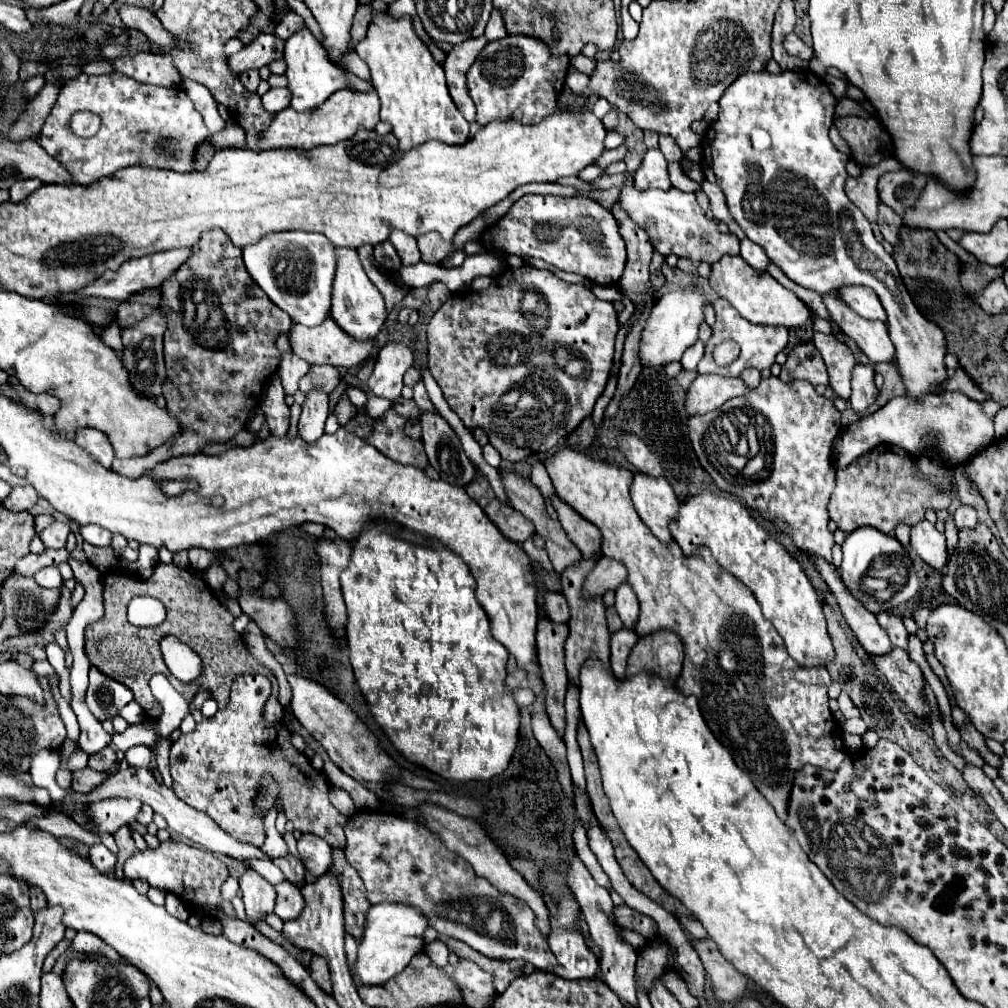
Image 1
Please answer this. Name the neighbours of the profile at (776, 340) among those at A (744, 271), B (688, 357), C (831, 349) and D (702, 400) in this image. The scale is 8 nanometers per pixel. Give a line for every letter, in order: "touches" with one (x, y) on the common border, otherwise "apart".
A: touches (749, 320)
B: touches (702, 357)
C: apart
D: touches (720, 374)

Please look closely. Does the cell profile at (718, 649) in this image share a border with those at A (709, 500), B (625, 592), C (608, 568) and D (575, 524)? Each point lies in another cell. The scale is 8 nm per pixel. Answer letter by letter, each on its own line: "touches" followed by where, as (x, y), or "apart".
A: touches (751, 593)
B: touches (637, 599)
C: touches (619, 561)
D: touches (584, 518)

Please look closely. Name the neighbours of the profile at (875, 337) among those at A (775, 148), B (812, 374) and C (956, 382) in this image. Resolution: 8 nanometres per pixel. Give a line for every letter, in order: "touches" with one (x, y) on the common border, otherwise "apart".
A: touches (891, 340)
B: apart
C: apart

